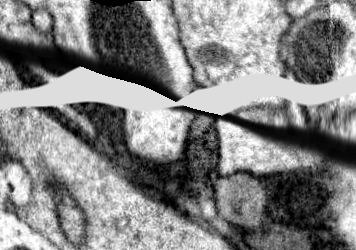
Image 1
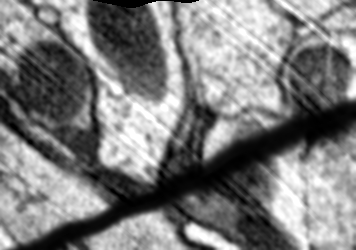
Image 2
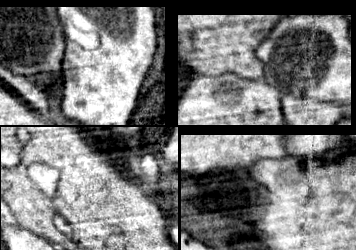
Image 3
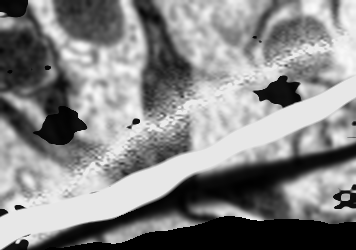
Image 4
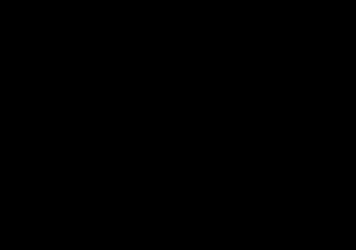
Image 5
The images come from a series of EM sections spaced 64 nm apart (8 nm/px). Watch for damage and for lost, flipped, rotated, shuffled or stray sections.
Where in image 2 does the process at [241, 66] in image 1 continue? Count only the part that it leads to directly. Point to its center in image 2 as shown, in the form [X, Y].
[235, 46]

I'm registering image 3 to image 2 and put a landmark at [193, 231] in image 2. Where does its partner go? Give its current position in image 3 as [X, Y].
[191, 244]

